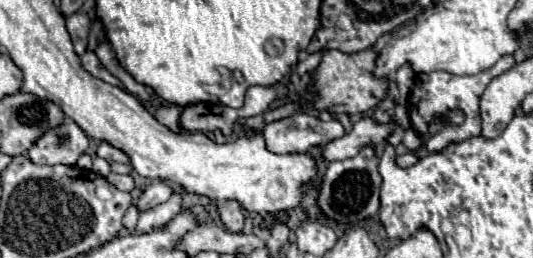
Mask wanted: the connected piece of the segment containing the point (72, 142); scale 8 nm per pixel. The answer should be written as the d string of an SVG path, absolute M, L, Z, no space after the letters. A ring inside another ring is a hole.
M65 121L49 131L45 131L27 151L27 157L35 165L69 165L73 167L77 159L87 151L89 139L75 121Z

